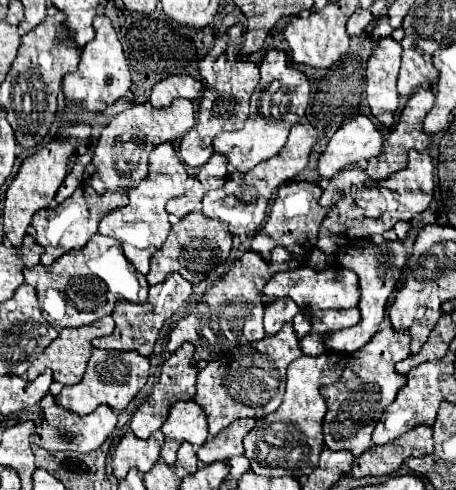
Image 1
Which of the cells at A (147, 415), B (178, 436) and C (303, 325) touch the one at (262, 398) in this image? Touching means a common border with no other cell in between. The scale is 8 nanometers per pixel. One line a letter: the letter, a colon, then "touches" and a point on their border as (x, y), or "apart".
A: touches (195, 383)
B: touches (205, 416)
C: touches (294, 332)

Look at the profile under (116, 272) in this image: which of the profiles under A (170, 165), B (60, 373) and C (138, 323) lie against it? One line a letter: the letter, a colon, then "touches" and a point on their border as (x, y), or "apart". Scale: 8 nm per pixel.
A: touches (123, 252)
B: touches (84, 325)
C: touches (131, 302)

